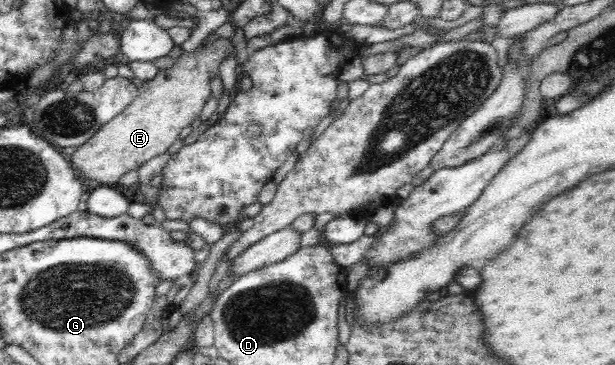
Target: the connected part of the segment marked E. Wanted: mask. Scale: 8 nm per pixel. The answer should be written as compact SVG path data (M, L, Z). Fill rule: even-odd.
M207 36L195 51L191 53L183 51L173 66L159 69L151 80L137 82L138 95L135 100L121 114L107 122L85 144L78 146L76 152L72 154L70 163L77 173L85 179L93 178L102 185L113 186L126 172L138 170L143 163L167 152L177 139L189 131L191 124L200 118L204 104L211 98L211 83L215 77L220 76L221 64L231 56L237 58L237 50L231 39L227 39L226 36L219 37L219 39L209 41Z

